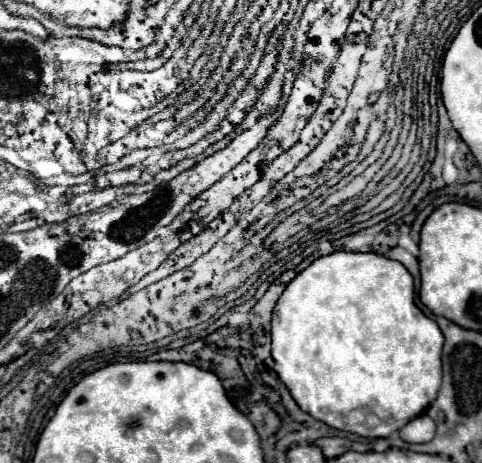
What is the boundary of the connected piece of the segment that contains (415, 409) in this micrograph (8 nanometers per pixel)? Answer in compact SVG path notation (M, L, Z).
M335 251L331 255L315 259L305 271L301 271L283 291L279 297L275 309L273 309L273 321L271 321L271 355L275 359L275 371L279 379L287 385L289 393L297 401L297 405L315 417L317 421L327 423L329 427L343 429L367 439L379 439L379 437L389 437L397 429L401 429L407 421L415 419L419 413L423 413L437 397L439 385L441 385L441 349L443 349L443 333L439 325L425 317L425 313L417 307L415 303L415 293L413 293L413 277L409 271L393 259L387 259L377 253L353 253L353 251Z

